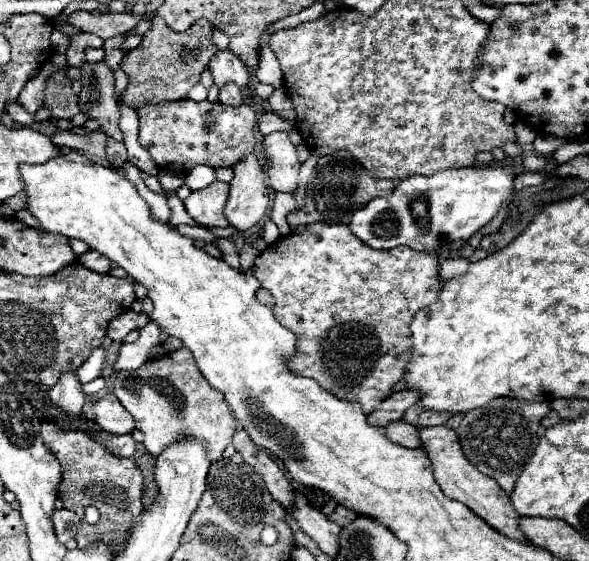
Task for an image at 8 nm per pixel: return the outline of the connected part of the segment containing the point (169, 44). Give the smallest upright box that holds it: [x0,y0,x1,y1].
[122,17,218,111]

